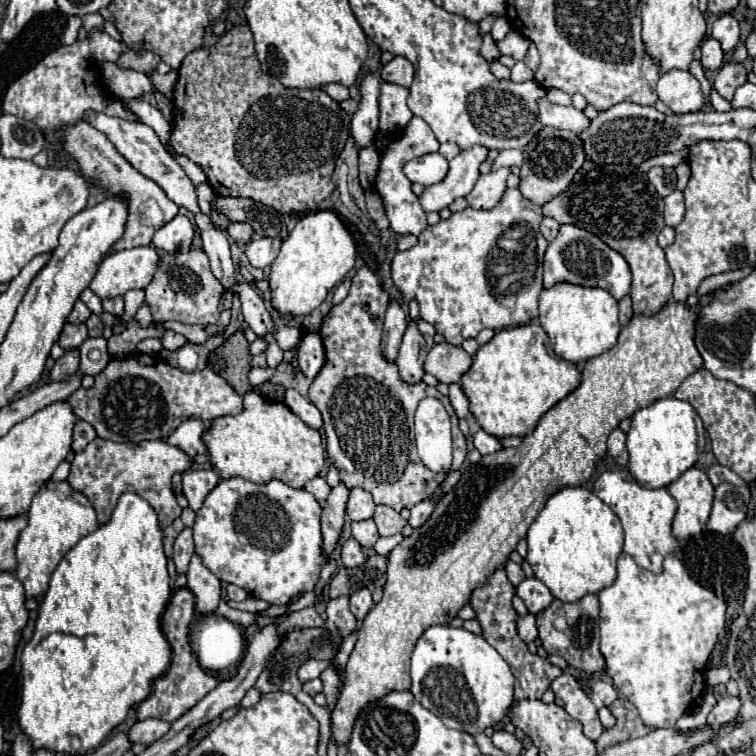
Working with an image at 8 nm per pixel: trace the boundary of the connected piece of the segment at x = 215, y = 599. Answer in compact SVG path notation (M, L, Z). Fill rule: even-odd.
M197 554L191 558L187 570L187 588L195 596L195 610L199 614L205 616L217 610L217 604L221 600L221 582L201 564L201 558Z

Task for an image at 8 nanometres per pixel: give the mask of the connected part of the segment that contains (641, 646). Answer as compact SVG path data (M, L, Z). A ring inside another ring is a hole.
M621 554L619 560L617 560L617 578L613 582L613 586L605 588L599 592L599 604L601 604L601 654L605 658L605 674L613 680L613 686L617 688L619 696L627 698L629 702L633 702L641 714L641 720L645 726L649 728L671 728L675 726L675 722L685 714L685 710L689 708L689 704L693 700L699 698L699 694L703 692L705 688L705 680L703 680L703 670L705 670L705 664L709 660L709 654L711 650L715 648L717 644L717 638L719 638L719 632L725 628L725 602L715 596L709 588L701 586L697 580L691 578L691 574L687 572L687 568L683 566L683 562L675 556L667 556L665 558L665 564L663 564L663 574L653 574L649 570L643 570L635 564L635 560L629 556L629 554Z

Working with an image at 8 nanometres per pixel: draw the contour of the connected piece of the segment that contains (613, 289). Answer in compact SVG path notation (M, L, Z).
M563 224L557 238L549 242L545 260L543 260L543 286L551 288L553 284L559 284L559 282L589 286L589 288L603 288L615 300L621 300L623 296L629 294L631 270L625 258L613 248L609 248L601 238L597 238L595 234L579 226Z

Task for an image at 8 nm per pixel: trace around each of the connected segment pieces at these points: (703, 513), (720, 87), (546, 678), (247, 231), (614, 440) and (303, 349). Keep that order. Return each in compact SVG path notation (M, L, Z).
M691 466L669 486L669 494L679 504L673 520L673 534L679 540L699 536L709 520L713 504L713 484L707 472L699 466Z
M727 62L725 66L719 68L717 78L713 88L719 92L719 96L723 96L725 100L733 100L733 92L737 86L747 82L747 72L741 64L731 64Z
M497 568L497 572L493 572L487 580L487 584L483 588L477 588L473 592L473 598L471 598L471 606L475 608L477 612L477 620L479 624L483 626L483 636L485 640L503 656L503 660L511 666L513 672L519 672L521 680L517 678L517 684L515 684L515 702L521 702L521 700L537 700L541 698L541 694L549 688L551 680L557 678L563 670L561 668L553 668L551 672L551 664L549 660L545 658L539 658L537 654L531 654L525 646L525 642L519 638L517 634L517 612L513 610L511 606L511 598L515 596L515 588L511 586L511 582L507 580L505 576L505 570L503 568Z
M231 222L229 228L227 228L229 236L237 242L239 248L243 248L249 240L251 240L251 234L253 234L253 228L249 224L243 224L243 222Z
M615 428L613 434L609 436L609 440L607 440L607 450L609 450L609 454L613 456L613 460L615 460L619 466L627 466L629 454L627 454L627 448L625 448L625 432L623 432L621 428Z
M307 332L305 338L301 340L301 346L299 346L297 368L299 368L299 372L303 372L309 380L313 380L313 378L317 376L317 372L321 370L323 364L325 364L325 350L323 350L321 338L319 338L319 334Z

